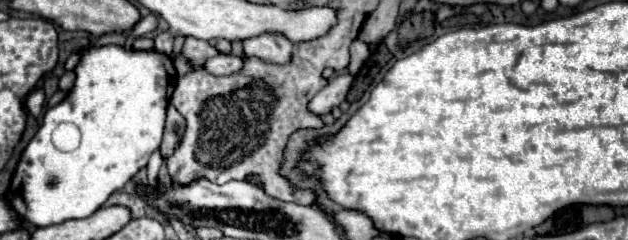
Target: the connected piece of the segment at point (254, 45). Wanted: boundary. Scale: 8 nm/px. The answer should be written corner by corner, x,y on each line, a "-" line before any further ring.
263,34
257,38
245,40
243,48
247,56
261,58
263,62
269,62
269,64
283,66
293,58
293,44
285,36
277,36
277,34

